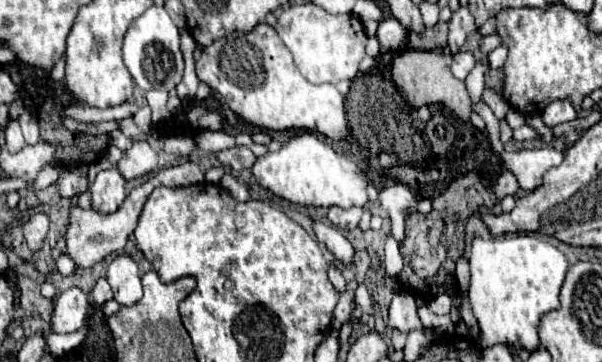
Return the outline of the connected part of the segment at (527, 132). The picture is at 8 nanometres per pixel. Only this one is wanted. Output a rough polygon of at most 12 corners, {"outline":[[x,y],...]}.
{"outline":[[528,126],[514,130],[514,140],[534,140],[540,132]]}

